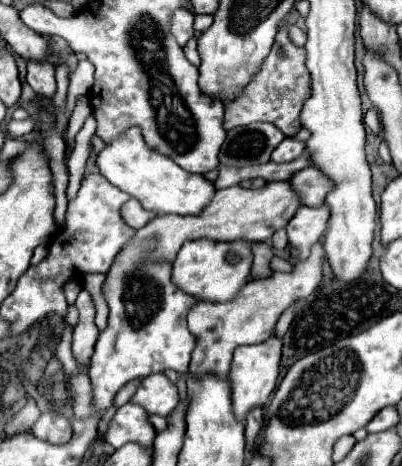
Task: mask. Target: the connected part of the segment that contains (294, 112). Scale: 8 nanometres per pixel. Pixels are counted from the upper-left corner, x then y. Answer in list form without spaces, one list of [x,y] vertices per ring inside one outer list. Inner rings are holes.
[[[282,28],[278,30],[274,46],[268,58],[262,62],[258,74],[230,104],[226,104],[224,130],[232,130],[236,126],[246,126],[252,122],[270,122],[282,134],[294,136],[300,130],[300,112],[304,102],[310,98],[310,92],[312,84],[310,72],[306,70],[306,50],[294,46],[288,38],[288,32],[284,32]]]

